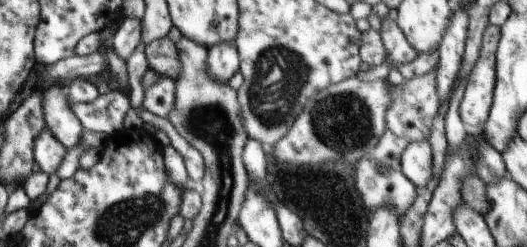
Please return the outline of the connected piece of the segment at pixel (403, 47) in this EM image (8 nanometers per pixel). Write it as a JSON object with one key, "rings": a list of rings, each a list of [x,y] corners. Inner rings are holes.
{"rings":[[[389,18],[382,20],[380,33],[387,51],[386,60],[392,61],[394,65],[402,65],[402,63],[410,63],[418,57],[419,53],[409,44],[395,21]]]}

